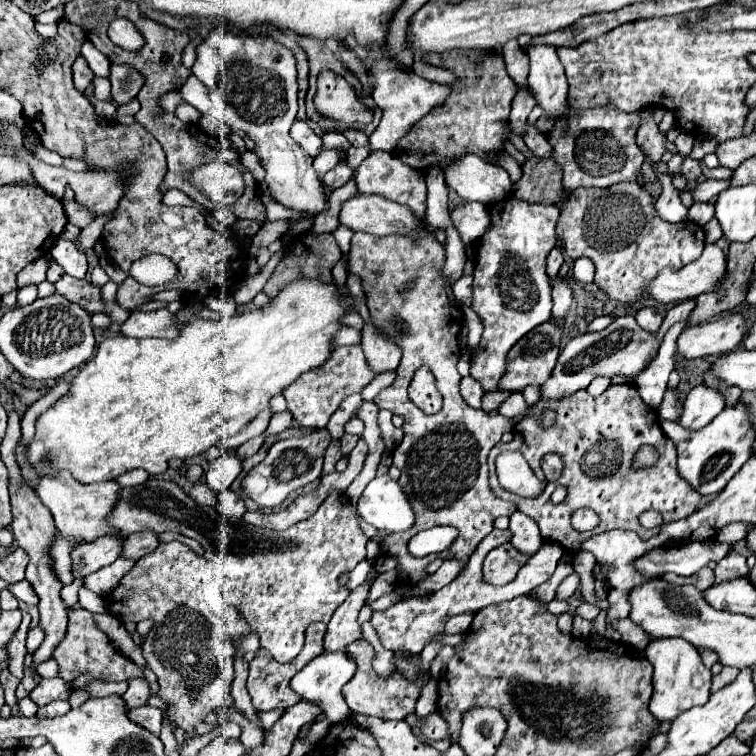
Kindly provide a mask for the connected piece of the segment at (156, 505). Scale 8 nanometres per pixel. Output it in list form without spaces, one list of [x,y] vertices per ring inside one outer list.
[[[157,478],[157,480],[147,480],[137,488],[123,488],[117,510],[111,512],[109,522],[115,528],[119,528],[125,536],[131,532],[151,530],[157,536],[163,532],[179,532],[183,536],[197,540],[205,550],[205,558],[223,566],[225,570],[225,582],[223,582],[225,600],[229,600],[229,604],[241,612],[241,616],[257,632],[261,648],[269,650],[277,662],[291,662],[301,652],[305,642],[305,630],[309,624],[313,622],[327,624],[331,620],[333,612],[341,606],[345,596],[350,594],[350,590],[339,584],[339,576],[353,570],[361,560],[365,560],[365,544],[367,544],[365,536],[361,536],[357,516],[345,492],[331,492],[311,518],[297,522],[295,526],[283,532],[275,532],[275,530],[259,530],[251,524],[245,524],[243,520],[229,520],[227,516],[217,516],[217,508],[199,506],[177,484]]]

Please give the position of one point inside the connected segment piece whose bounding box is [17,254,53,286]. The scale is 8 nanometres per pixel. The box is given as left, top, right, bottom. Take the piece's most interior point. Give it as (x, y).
(34, 273)

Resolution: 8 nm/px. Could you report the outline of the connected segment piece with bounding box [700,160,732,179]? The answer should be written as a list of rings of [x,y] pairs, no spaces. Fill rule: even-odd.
[[[701,160],[700,161],[702,174],[707,178],[715,178],[715,179],[730,179],[732,176],[732,170],[725,167],[717,167],[710,169],[708,168],[705,163]]]

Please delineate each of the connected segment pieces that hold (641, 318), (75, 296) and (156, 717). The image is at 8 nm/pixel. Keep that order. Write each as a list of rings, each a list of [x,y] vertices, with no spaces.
[[[641,308],[635,316],[635,320],[651,334],[657,334],[659,332],[659,326],[663,322],[663,316],[655,310],[655,308]]]
[[[63,276],[57,284],[55,284],[57,292],[61,296],[65,296],[69,302],[75,302],[79,306],[83,306],[87,312],[91,314],[105,314],[105,302],[101,298],[101,288],[93,286],[87,280],[77,280],[73,276]]]
[[[141,706],[137,710],[129,710],[129,720],[131,722],[137,722],[141,728],[153,732],[153,734],[159,734],[161,730],[161,720],[163,720],[163,714],[159,708],[151,708],[151,706]]]

